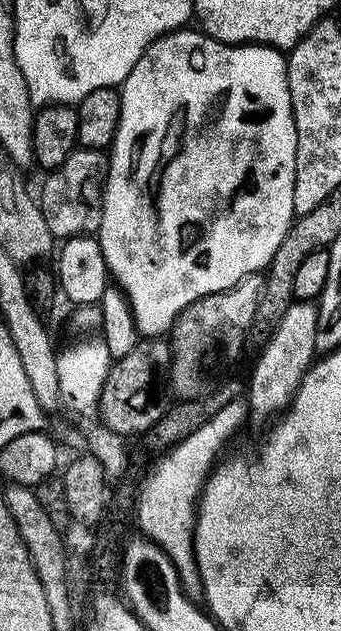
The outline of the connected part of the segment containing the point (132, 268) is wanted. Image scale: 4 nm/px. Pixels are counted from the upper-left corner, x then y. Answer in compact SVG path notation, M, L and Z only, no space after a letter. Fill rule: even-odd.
M172 31L152 41L143 57L123 80L119 94L119 122L115 140L109 146L107 172L103 182L103 214L97 240L105 255L107 272L114 284L123 290L131 304L133 319L144 338L162 338L170 334L171 324L185 307L217 292L231 289L245 276L266 270L271 264L281 239L291 229L295 220L293 187L295 186L295 156L297 155L297 131L295 116L291 110L291 96L287 86L287 59L280 50L258 43L227 45L214 37L188 31ZM235 61L243 61L243 73Z

